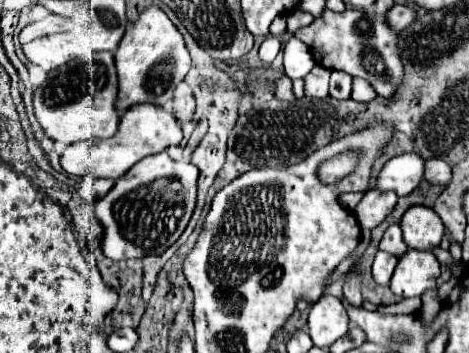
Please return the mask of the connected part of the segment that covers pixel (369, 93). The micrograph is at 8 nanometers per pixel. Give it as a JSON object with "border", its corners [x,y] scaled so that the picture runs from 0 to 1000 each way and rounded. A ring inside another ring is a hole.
{"border":[[[765,218],[753,224],[753,258],[748,258],[748,280],[753,280],[753,286],[787,292],[787,286],[795,286],[800,275],[804,275],[804,263],[800,263],[800,252],[795,252],[783,229],[774,229],[774,224],[765,224]]]}

